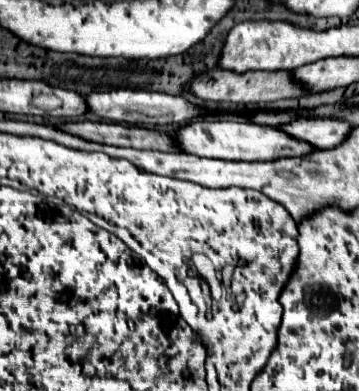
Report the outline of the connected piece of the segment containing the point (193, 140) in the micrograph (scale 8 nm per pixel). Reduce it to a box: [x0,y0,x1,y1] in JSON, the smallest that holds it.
[177,120,317,160]

